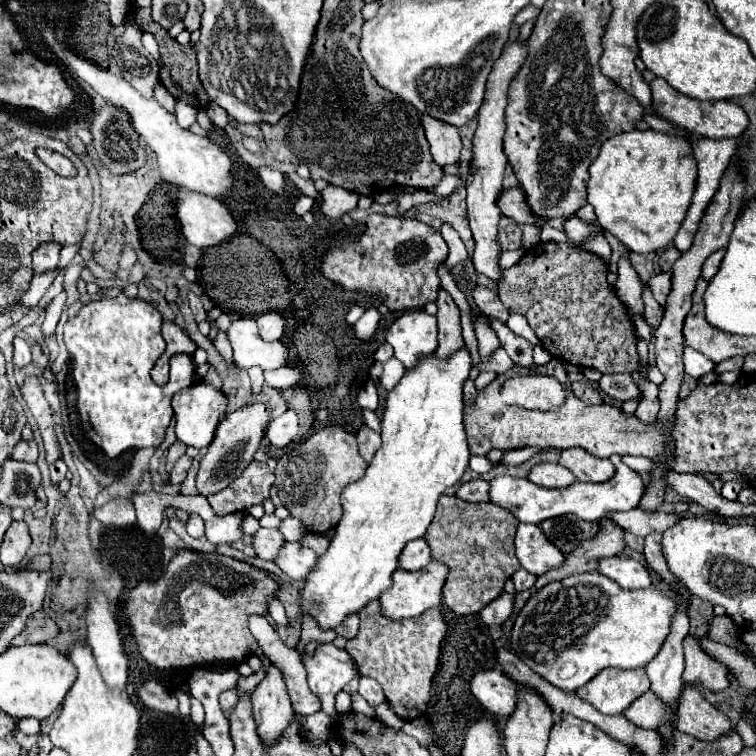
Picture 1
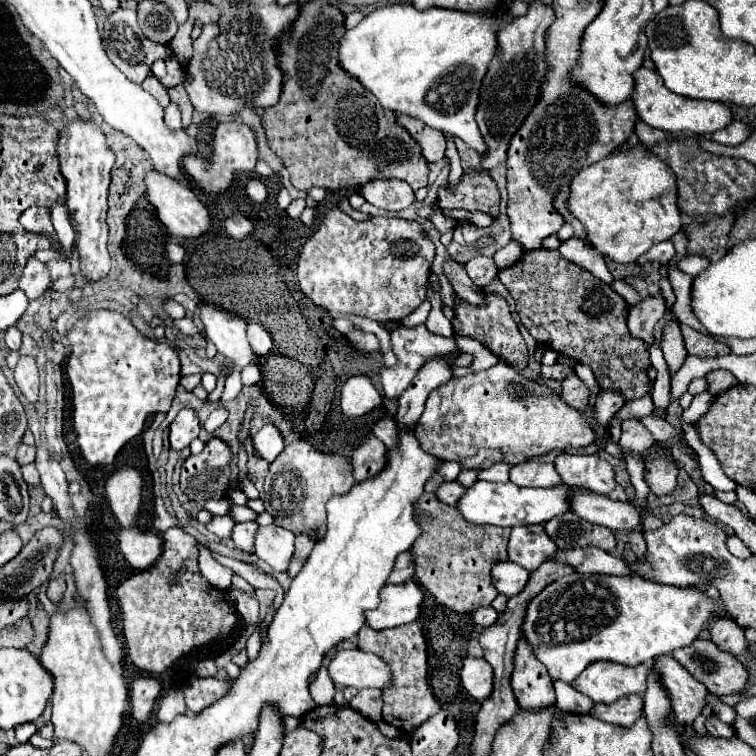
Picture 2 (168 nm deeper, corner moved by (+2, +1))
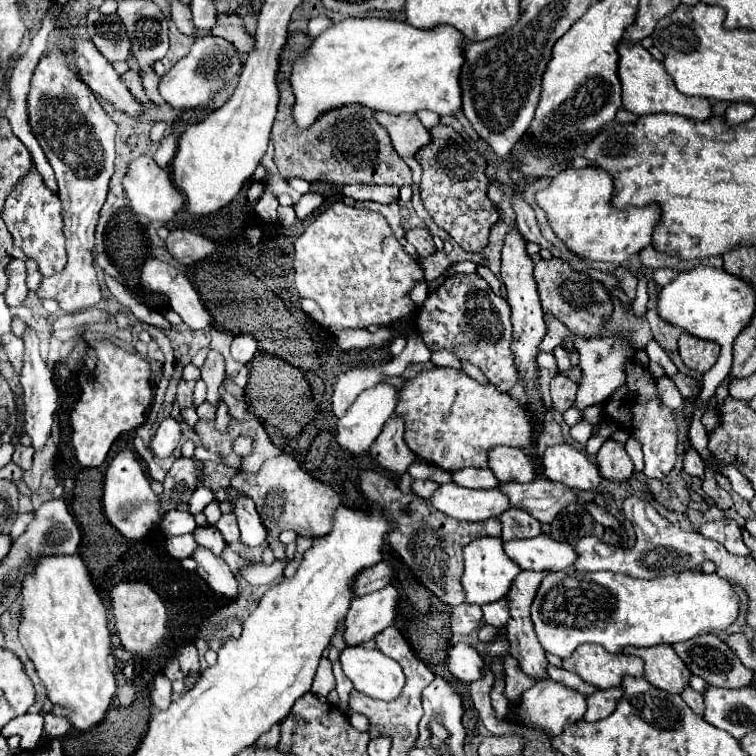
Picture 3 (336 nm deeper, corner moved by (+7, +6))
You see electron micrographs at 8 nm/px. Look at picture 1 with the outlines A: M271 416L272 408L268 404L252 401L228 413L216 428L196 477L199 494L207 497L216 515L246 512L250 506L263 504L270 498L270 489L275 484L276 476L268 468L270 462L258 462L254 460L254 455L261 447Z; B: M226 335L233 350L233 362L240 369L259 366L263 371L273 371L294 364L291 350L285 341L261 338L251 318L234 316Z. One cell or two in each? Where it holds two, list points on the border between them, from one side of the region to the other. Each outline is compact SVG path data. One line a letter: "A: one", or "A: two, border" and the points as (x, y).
A: two, border (254, 460), (225, 487), (206, 496)
B: one

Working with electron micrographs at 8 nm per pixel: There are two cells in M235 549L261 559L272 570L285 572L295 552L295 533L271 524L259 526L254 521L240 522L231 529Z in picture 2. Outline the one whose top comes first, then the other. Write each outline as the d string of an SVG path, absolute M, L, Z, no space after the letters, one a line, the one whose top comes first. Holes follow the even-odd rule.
M254 521L240 522L231 529L230 538L234 542L235 549L254 556L254 540L259 525Z
M271 524L259 526L254 540L254 556L272 570L285 572L295 552L295 533L290 529Z

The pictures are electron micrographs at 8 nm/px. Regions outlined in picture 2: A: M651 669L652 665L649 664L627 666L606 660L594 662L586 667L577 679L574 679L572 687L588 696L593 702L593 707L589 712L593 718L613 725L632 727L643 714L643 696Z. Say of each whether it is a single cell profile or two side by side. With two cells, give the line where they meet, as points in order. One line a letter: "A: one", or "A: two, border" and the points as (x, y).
A: two, border (642, 697), (637, 694), (628, 694), (612, 702), (596, 702), (593, 704)

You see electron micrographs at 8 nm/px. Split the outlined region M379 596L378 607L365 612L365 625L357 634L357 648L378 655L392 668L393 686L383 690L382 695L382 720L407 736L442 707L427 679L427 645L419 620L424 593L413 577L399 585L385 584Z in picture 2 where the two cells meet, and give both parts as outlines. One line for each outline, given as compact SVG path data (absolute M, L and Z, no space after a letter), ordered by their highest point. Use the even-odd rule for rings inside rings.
M415 578L380 590L380 604L365 612L365 625L382 631L419 620L424 593Z
M420 620L382 631L363 625L357 637L357 648L378 655L392 668L393 686L383 690L382 695L382 720L399 729L403 736L414 733L421 723L442 707L428 684L427 645Z

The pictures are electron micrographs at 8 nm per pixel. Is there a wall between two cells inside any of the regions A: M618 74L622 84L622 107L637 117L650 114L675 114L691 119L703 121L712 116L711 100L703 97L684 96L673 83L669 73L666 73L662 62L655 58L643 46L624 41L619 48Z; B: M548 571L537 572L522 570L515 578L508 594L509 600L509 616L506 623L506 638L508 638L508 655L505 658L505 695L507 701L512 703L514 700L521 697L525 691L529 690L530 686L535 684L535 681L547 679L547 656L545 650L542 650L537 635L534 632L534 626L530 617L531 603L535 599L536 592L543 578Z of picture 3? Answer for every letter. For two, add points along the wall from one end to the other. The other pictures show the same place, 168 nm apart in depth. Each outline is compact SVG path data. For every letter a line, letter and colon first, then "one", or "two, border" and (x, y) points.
A: one
B: two, border (507, 655), (511, 656), (516, 661), (518, 667), (534, 681)

